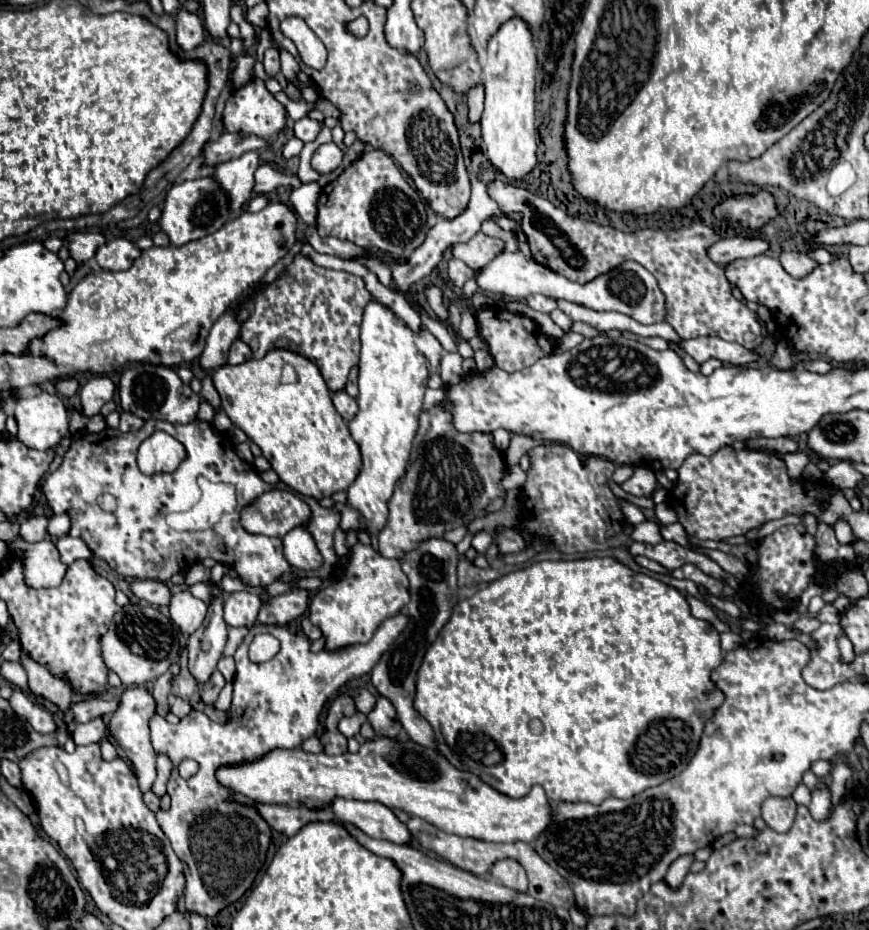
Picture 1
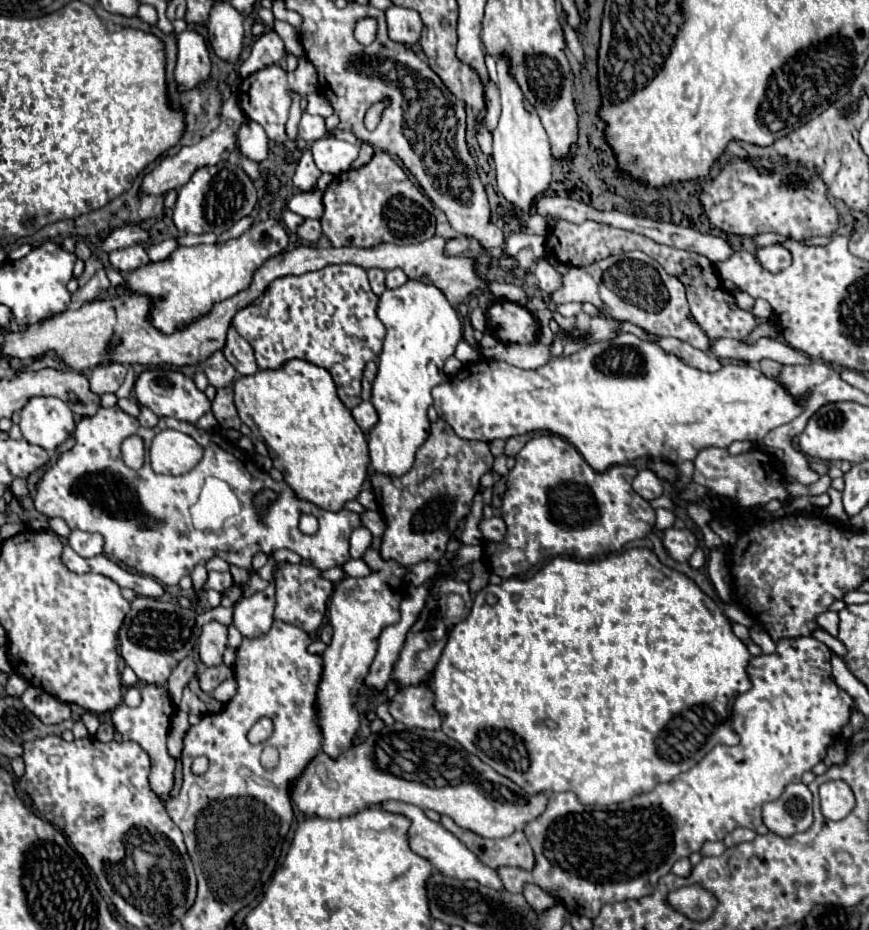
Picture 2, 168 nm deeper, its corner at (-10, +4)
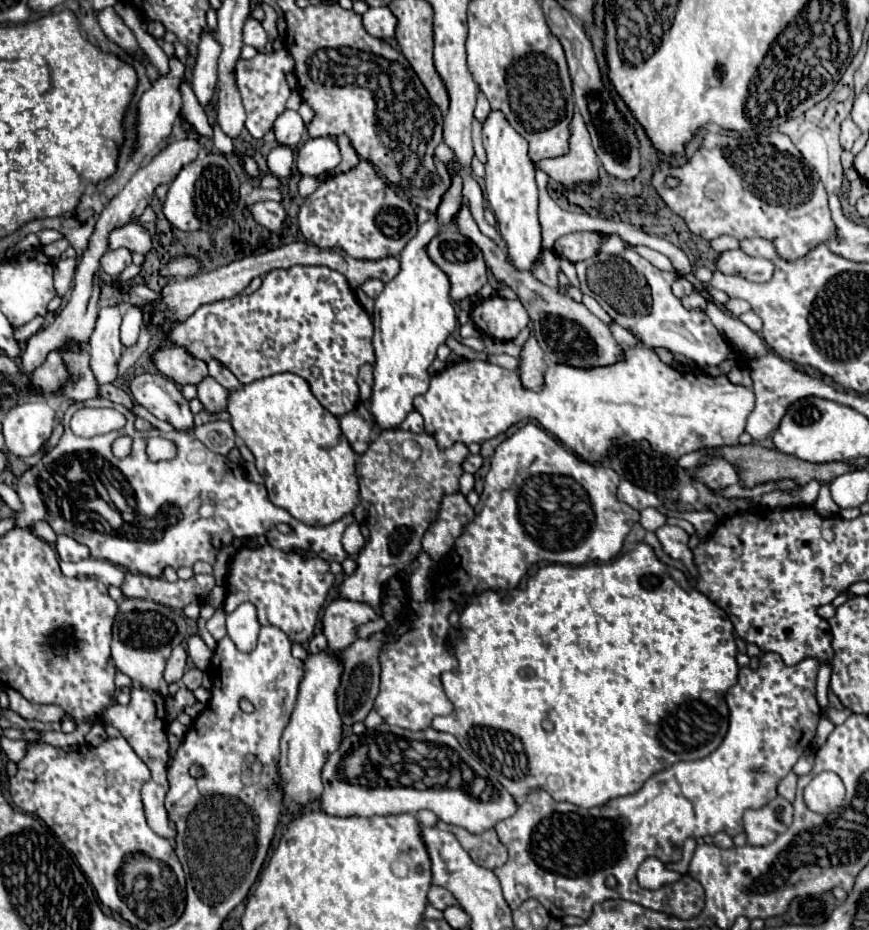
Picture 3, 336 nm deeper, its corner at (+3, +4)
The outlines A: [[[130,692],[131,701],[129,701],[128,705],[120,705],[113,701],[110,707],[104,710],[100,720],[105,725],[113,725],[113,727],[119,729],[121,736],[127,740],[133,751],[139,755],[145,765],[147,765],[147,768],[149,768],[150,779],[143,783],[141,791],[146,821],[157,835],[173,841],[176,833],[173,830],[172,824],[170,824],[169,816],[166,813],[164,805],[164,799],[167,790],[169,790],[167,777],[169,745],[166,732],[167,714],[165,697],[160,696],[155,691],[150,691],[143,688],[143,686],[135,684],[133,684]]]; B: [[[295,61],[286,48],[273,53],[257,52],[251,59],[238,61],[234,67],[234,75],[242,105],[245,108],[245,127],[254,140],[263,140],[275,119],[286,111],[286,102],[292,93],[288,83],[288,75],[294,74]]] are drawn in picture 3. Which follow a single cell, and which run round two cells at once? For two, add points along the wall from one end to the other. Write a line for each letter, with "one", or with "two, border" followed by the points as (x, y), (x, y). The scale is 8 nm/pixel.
A: one
B: one

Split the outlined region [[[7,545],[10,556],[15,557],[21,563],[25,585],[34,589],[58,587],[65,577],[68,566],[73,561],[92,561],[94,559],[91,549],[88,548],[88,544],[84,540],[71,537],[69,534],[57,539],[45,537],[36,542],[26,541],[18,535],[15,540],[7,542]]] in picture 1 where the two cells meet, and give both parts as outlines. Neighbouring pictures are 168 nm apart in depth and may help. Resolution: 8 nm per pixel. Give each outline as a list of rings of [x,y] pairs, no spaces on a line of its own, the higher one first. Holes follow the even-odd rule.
[[[67,534],[60,538],[54,539],[58,554],[60,554],[61,561],[70,566],[73,561],[89,560],[92,561],[94,556],[88,544],[82,538],[71,537]]]
[[[18,535],[15,540],[7,542],[7,545],[10,556],[15,557],[21,563],[25,585],[40,589],[58,587],[62,583],[68,566],[61,561],[54,539],[45,537],[41,541],[30,542]]]

